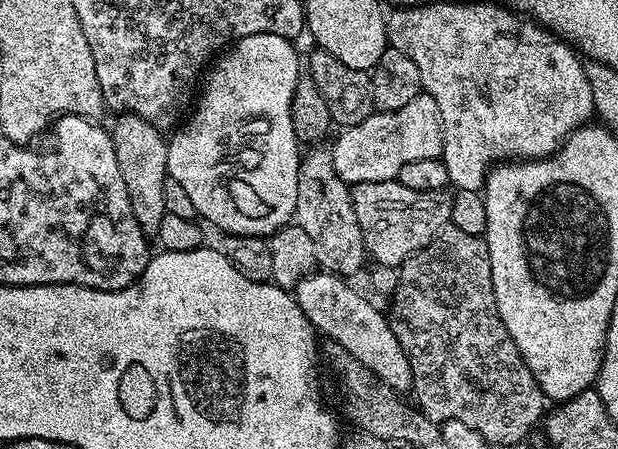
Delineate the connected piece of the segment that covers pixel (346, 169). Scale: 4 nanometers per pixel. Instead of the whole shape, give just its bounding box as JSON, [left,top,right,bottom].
[332,91,442,186]

